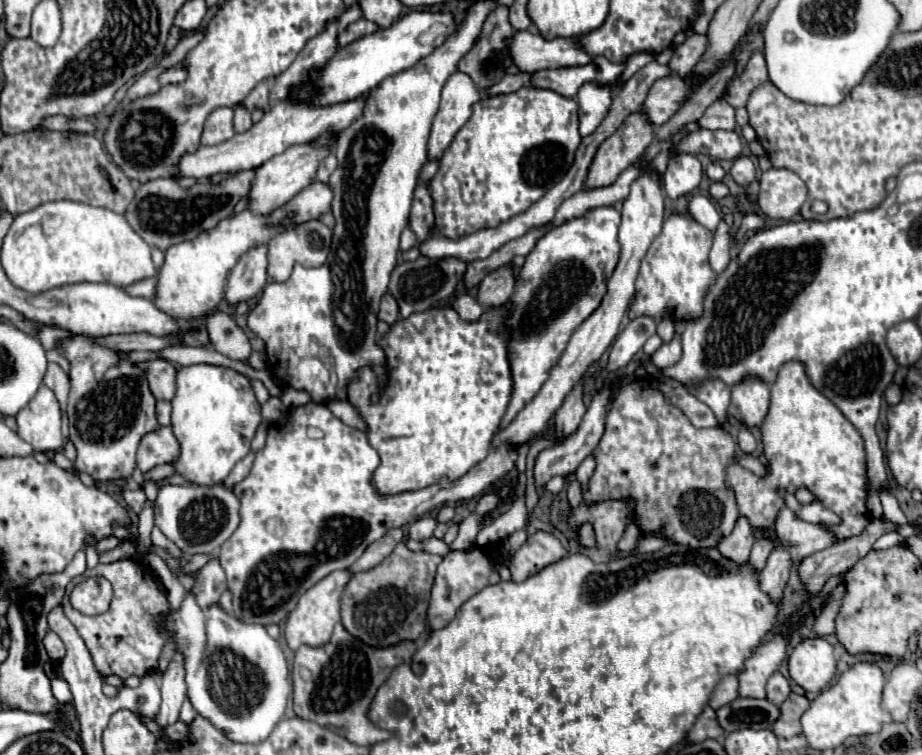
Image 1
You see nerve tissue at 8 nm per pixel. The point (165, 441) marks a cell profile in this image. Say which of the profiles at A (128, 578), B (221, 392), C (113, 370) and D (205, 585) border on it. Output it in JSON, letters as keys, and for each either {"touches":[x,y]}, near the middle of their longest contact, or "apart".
{"A":"apart","B":{"touches":[178,444]},"C":{"touches":[139,443]},"D":"apart"}

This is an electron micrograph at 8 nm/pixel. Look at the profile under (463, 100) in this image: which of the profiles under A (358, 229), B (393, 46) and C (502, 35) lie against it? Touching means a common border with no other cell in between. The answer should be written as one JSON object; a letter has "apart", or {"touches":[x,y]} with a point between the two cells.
{"A":{"touches":[435,115]},"B":"apart","C":{"touches":[471,81]}}

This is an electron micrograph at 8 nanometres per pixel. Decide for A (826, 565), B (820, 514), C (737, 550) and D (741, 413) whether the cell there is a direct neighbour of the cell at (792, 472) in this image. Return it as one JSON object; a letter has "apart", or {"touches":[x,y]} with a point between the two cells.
{"A":{"touches":[858,534]},"B":{"touches":[829,510]},"C":{"touches":[748,522]},"D":{"touches":[769,406]}}

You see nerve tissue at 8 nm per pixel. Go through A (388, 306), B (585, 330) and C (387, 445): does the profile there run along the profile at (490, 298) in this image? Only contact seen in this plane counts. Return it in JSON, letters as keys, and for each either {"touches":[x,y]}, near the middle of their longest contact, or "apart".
{"A":"apart","B":"apart","C":{"touches":[495,308]}}

